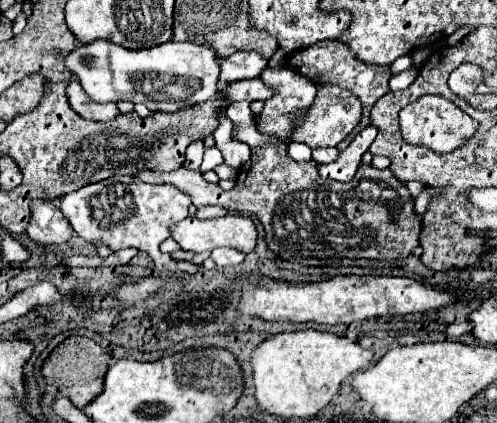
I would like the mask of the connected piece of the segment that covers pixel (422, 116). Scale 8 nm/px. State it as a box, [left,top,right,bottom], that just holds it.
[400,95,478,153]

